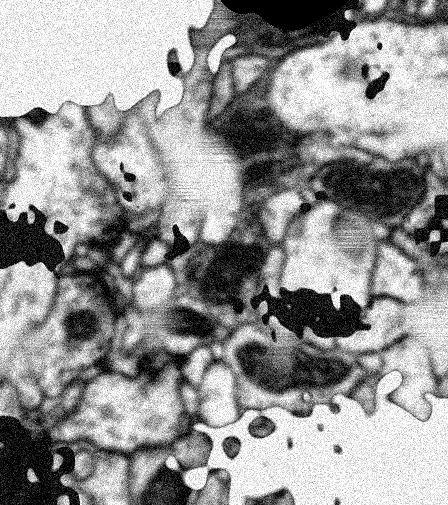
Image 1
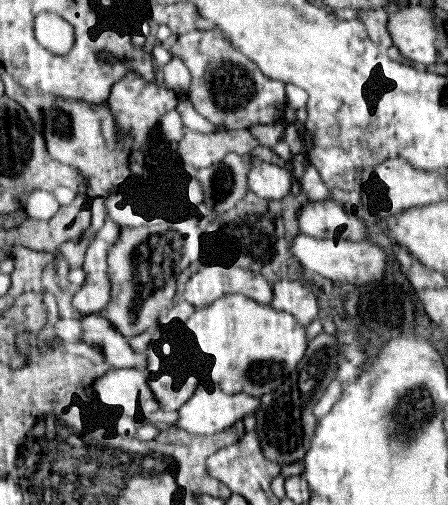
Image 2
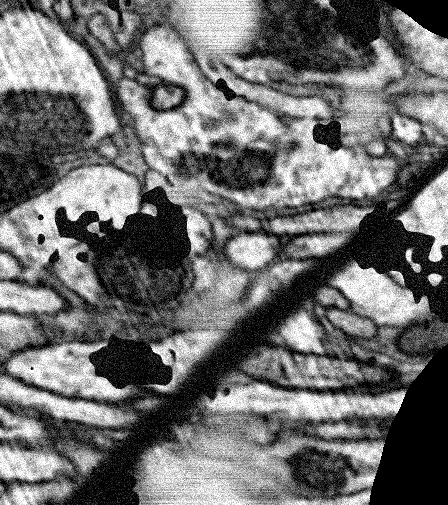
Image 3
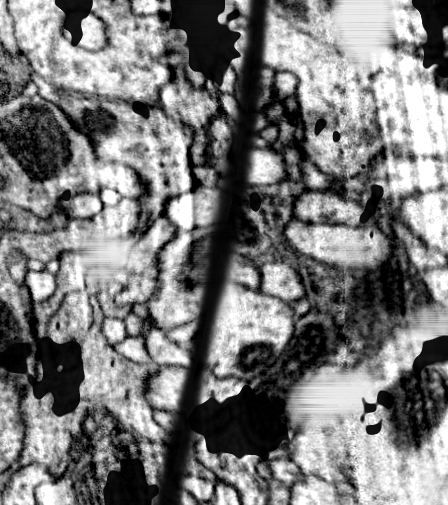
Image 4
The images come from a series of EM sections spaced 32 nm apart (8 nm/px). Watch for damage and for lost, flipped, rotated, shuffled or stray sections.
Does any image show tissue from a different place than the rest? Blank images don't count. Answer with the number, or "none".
3

